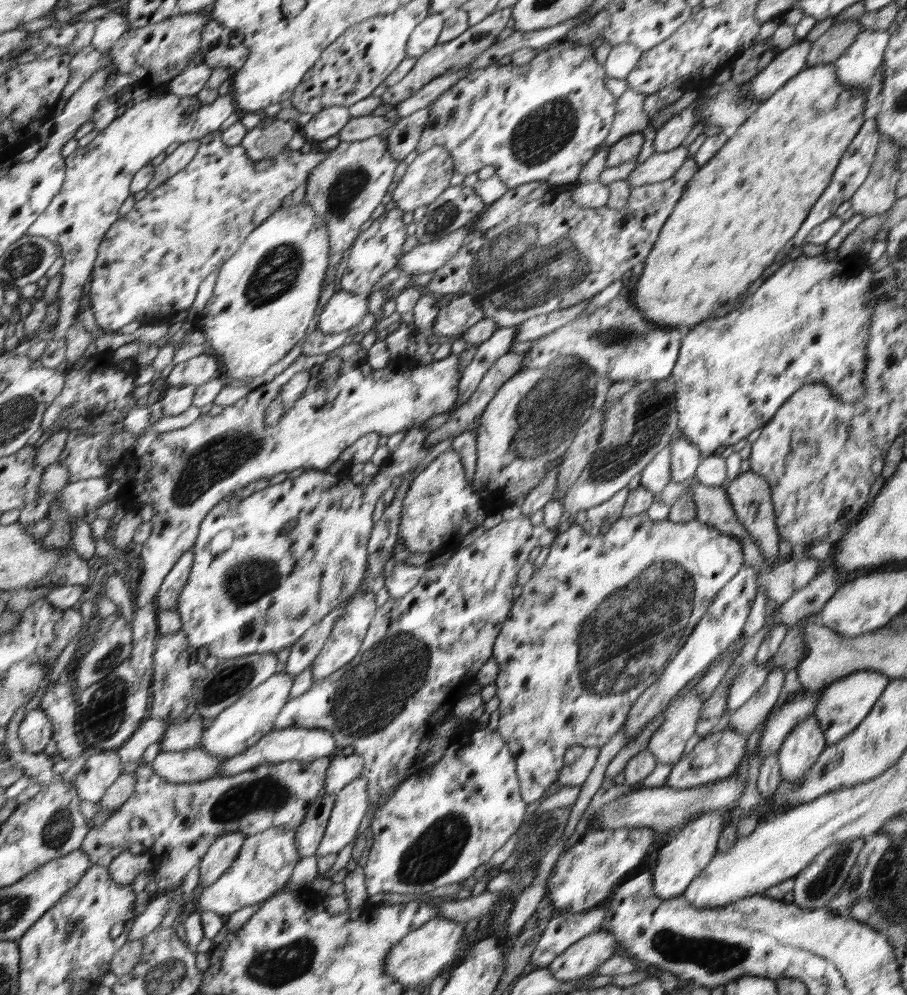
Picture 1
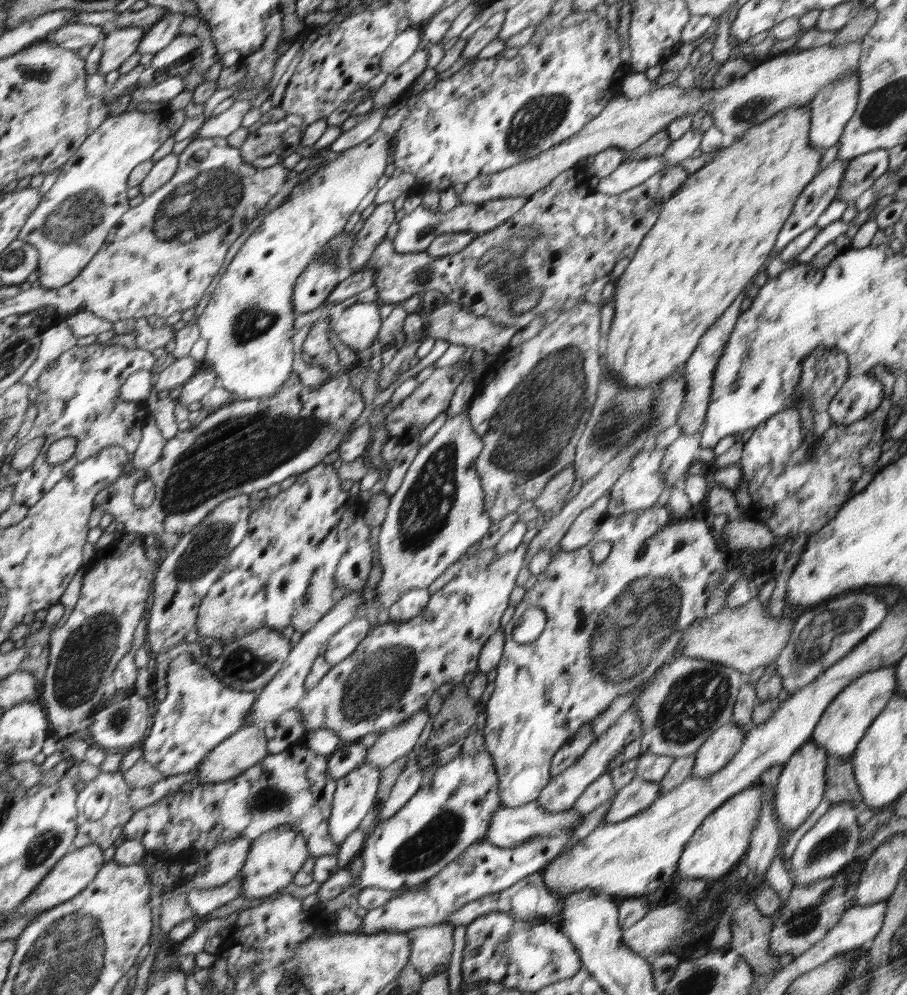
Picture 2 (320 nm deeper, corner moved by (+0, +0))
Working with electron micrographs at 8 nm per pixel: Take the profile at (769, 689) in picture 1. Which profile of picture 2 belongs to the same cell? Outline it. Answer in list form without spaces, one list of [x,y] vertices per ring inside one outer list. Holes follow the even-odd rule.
[[[731,721],[716,729],[704,746],[695,752],[696,762],[690,777],[702,779],[720,771],[738,752],[745,736],[743,728]]]

